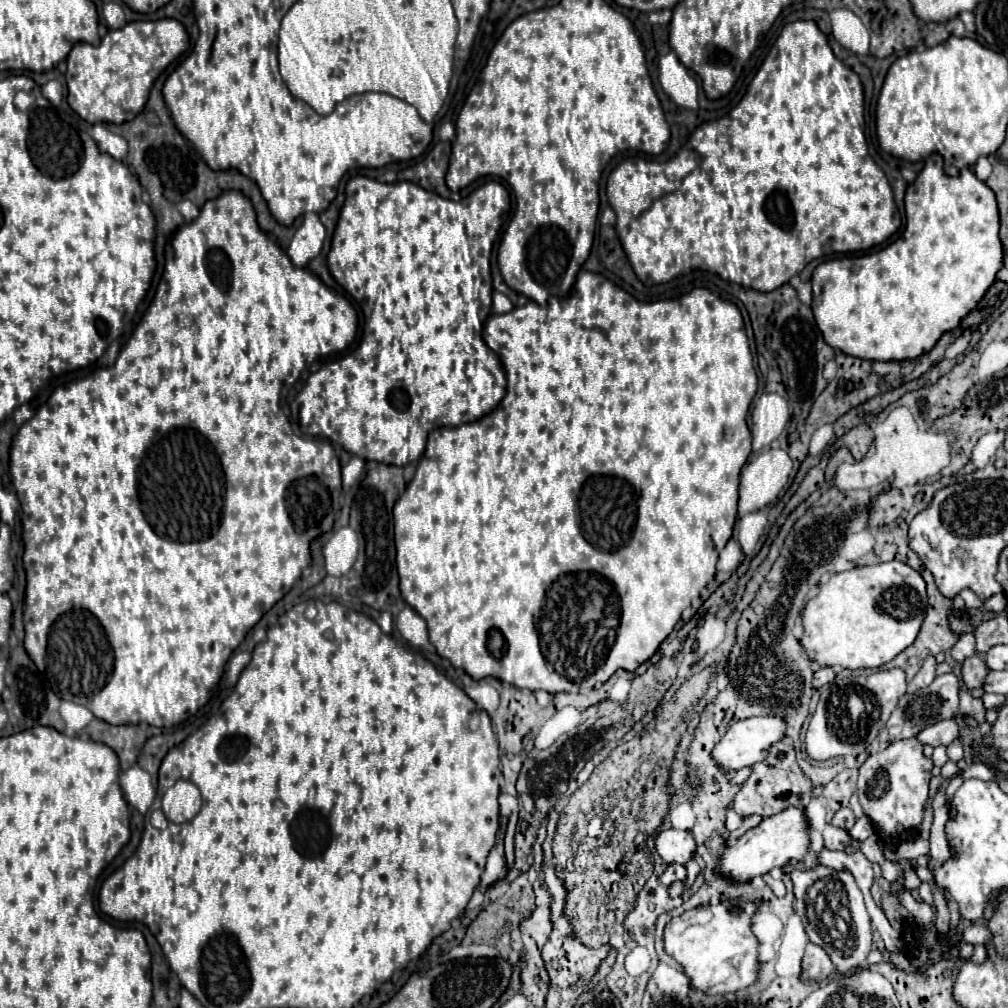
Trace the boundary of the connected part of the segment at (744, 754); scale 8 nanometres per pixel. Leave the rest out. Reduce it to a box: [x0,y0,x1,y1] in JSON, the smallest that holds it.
[712,716,786,770]

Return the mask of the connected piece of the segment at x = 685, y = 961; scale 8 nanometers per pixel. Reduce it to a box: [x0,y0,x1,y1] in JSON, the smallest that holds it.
[664,898,760,994]

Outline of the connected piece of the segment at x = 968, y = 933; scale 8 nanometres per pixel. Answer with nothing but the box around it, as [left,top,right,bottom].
[959,924,992,944]

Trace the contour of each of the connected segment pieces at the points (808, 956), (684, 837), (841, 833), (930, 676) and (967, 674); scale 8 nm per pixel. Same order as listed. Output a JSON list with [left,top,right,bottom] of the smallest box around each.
[[800,942,834,982],[656,830,696,866],[822,824,852,850],[908,656,936,694],[962,656,988,690]]

